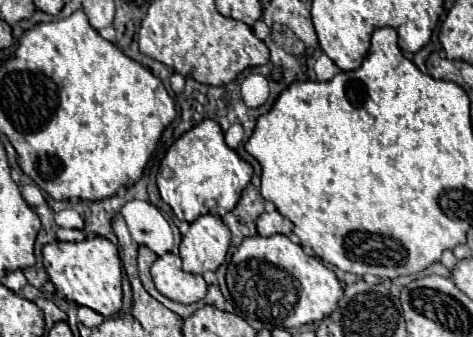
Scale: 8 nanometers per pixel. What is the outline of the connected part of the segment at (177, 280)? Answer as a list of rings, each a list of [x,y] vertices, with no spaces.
[[[166,253],[154,261],[152,279],[164,297],[184,305],[200,301],[208,287],[202,275],[182,271],[182,261],[174,253]]]

